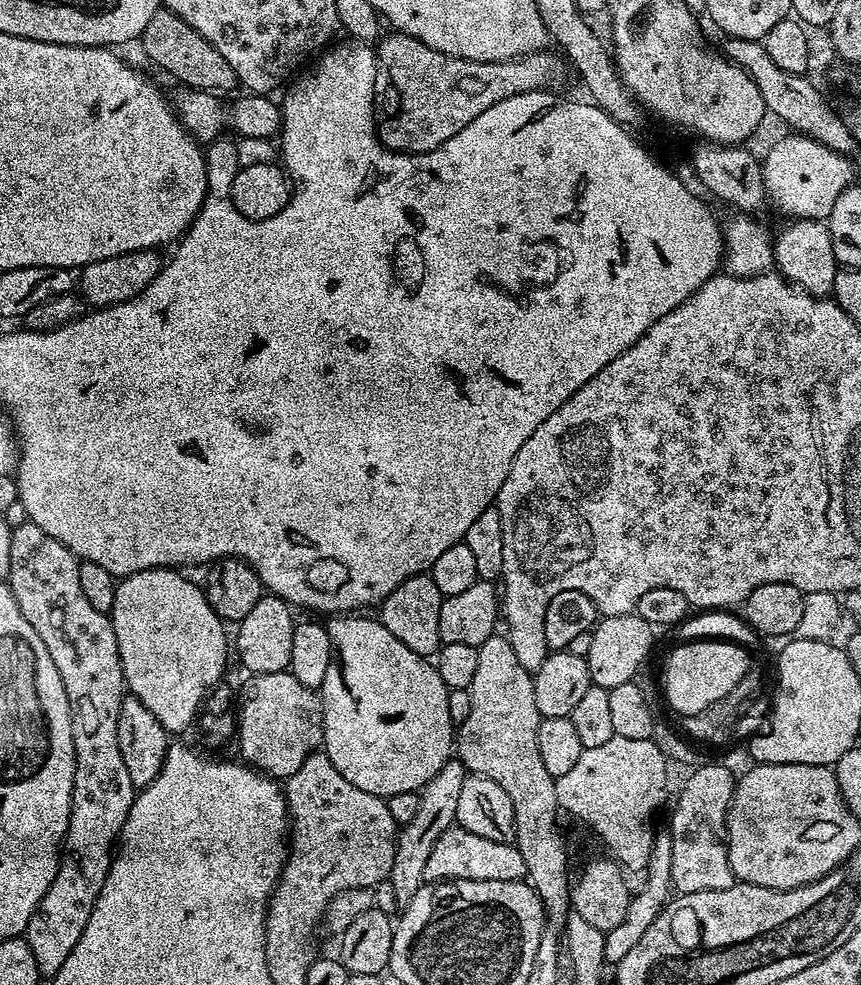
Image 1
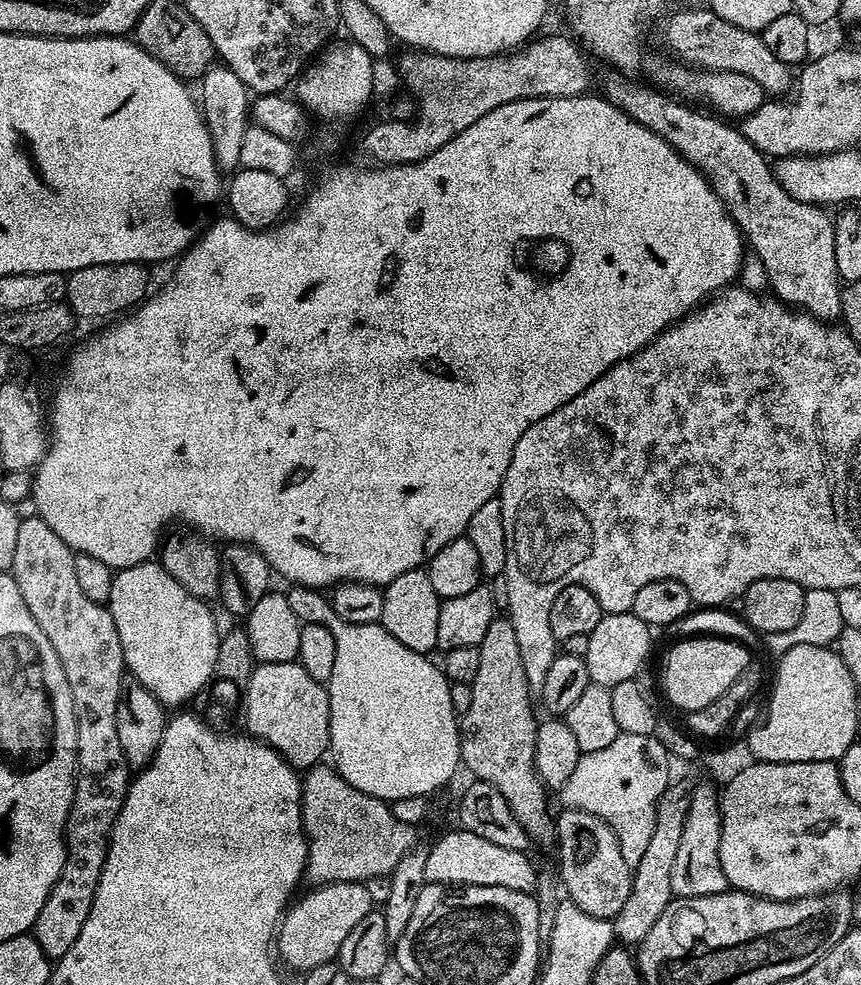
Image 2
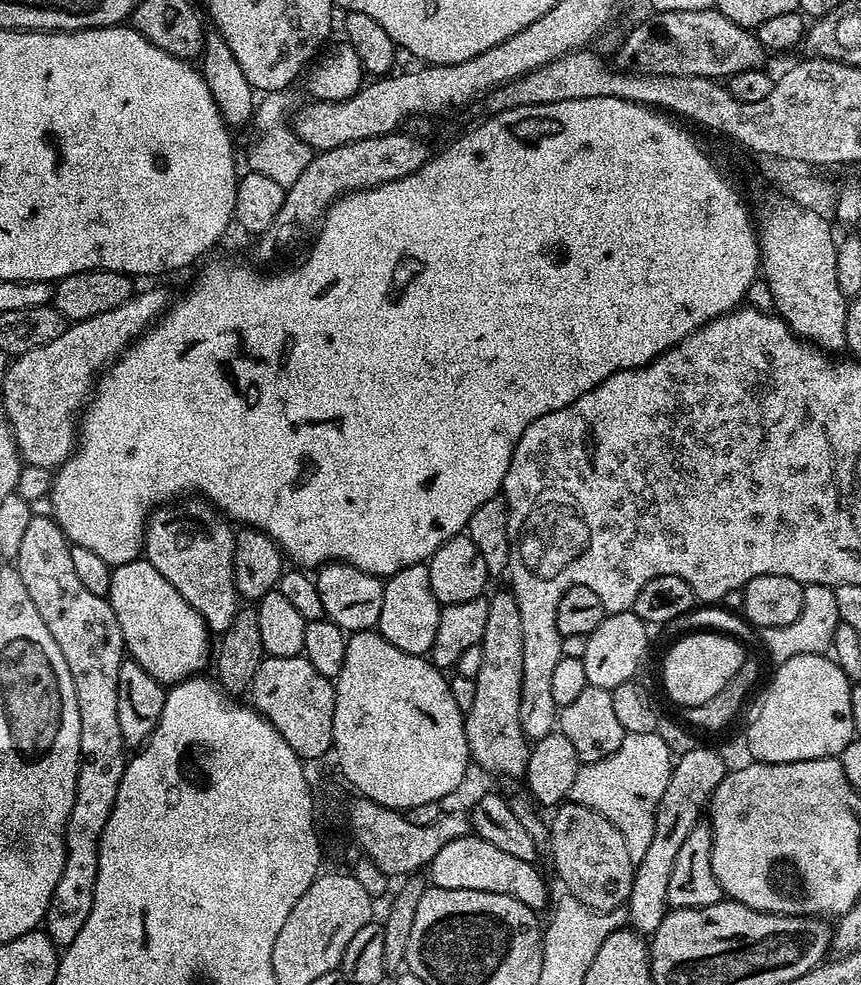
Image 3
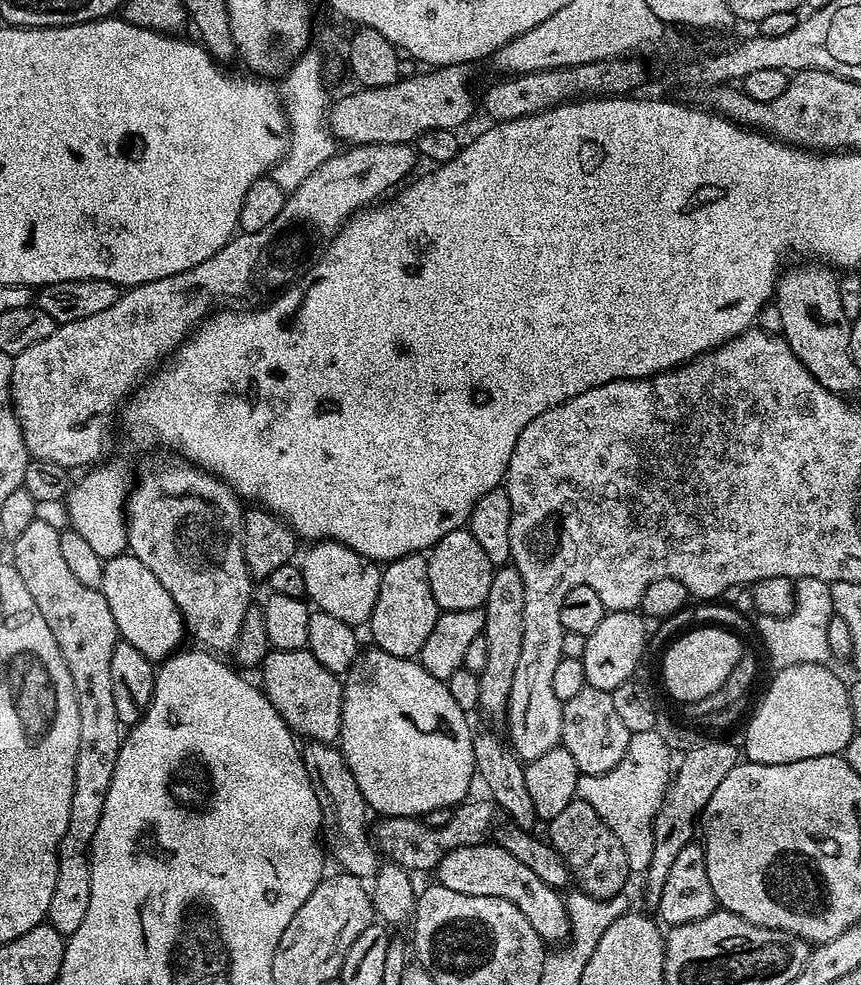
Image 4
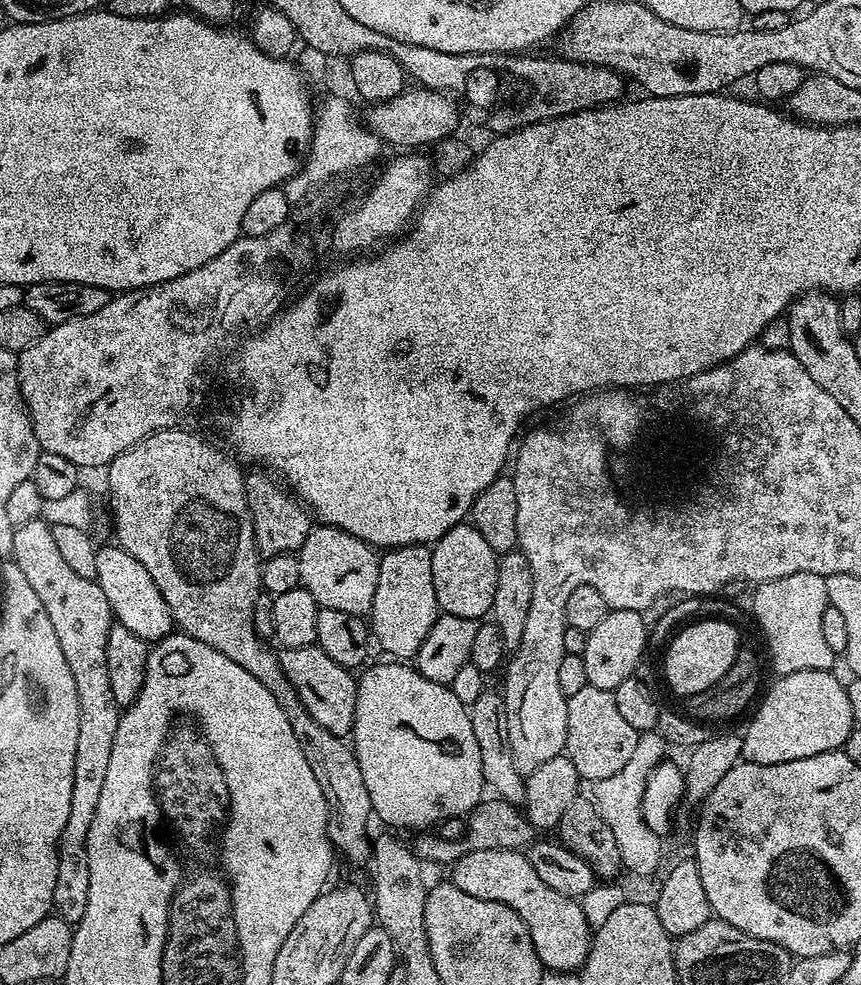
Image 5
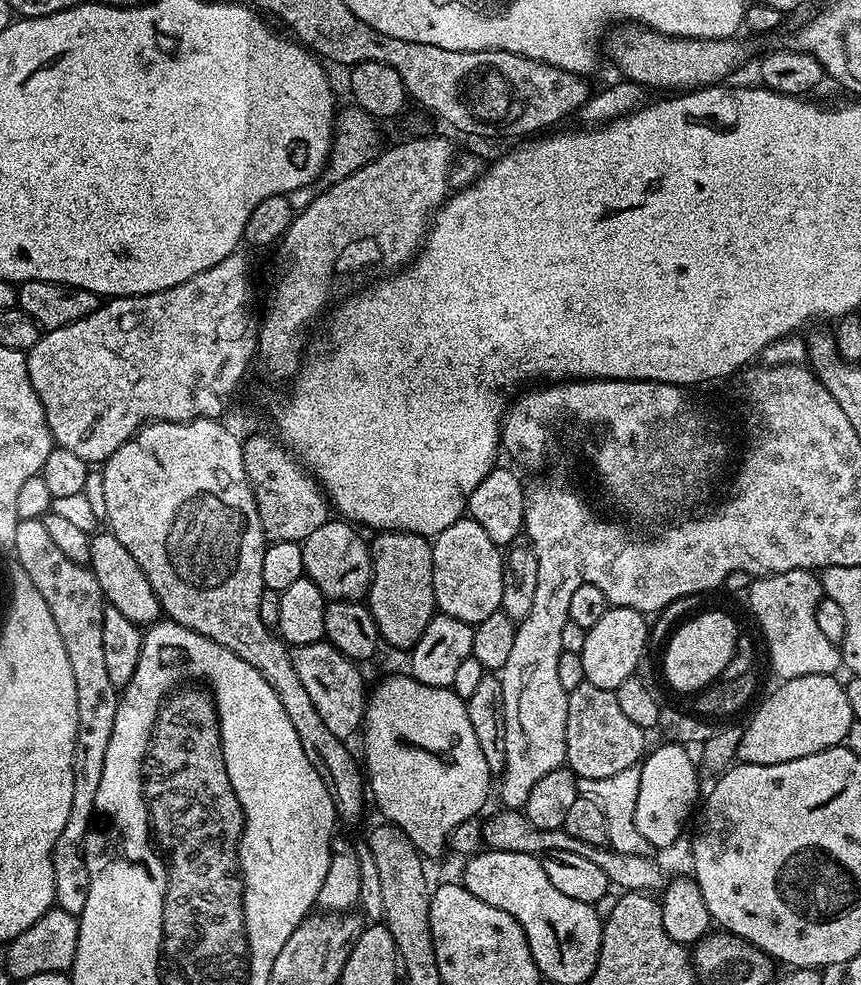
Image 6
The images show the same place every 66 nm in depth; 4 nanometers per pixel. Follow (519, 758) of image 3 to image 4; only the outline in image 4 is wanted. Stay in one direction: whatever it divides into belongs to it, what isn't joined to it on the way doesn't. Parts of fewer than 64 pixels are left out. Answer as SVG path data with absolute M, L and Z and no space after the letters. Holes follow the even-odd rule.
M500 566L492 573L490 594L483 606L484 637L488 647L486 670L479 672L482 694L481 713L503 717L508 710L510 686L514 686L514 670L518 670L518 658L522 658L522 634L524 633L524 611L526 598L522 590L522 574L511 566Z

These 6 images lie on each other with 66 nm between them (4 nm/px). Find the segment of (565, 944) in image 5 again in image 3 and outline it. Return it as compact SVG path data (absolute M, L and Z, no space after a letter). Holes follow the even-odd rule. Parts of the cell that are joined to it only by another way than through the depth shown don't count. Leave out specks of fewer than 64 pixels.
M469 834L454 838L454 842L446 842L446 846L442 846L438 854L434 854L432 863L426 869L426 876L429 876L427 879L434 888L486 890L490 894L506 894L510 898L518 898L518 902L526 906L540 910L548 900L548 888L536 866L531 860L505 854L503 850L498 850L498 846L486 842L481 836Z

